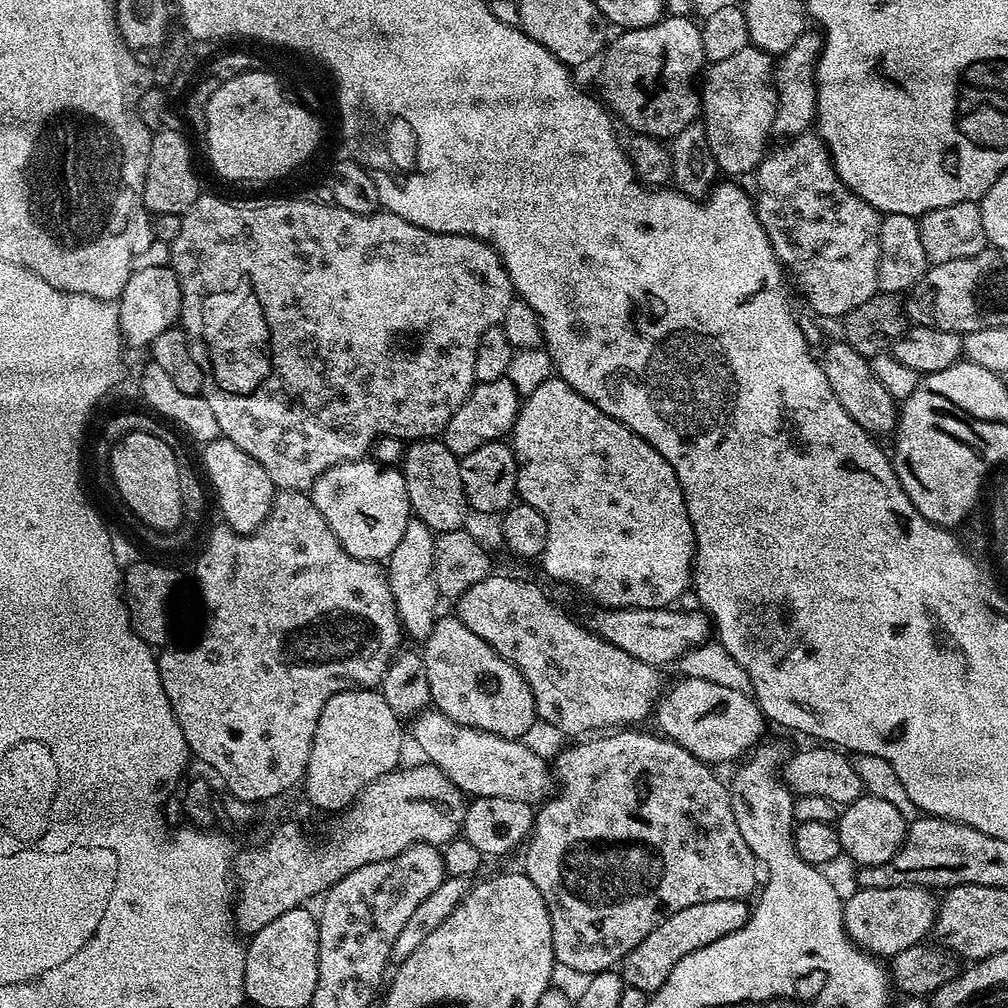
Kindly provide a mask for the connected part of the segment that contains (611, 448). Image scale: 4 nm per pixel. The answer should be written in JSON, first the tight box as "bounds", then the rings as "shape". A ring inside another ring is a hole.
{"bounds":[510,375,696,610],"shape":[[[558,375],[549,376],[546,382],[542,382],[542,386],[538,386],[538,390],[534,390],[530,395],[523,397],[520,413],[516,415],[516,425],[512,427],[510,433],[510,443],[512,452],[516,456],[516,465],[518,466],[518,482],[516,483],[516,495],[523,503],[534,506],[534,510],[538,510],[538,514],[542,514],[542,518],[546,518],[546,546],[544,552],[538,558],[538,564],[544,567],[544,572],[552,580],[557,580],[560,584],[569,584],[572,588],[577,588],[580,592],[585,592],[592,600],[597,600],[600,603],[599,607],[604,610],[619,610],[622,608],[667,608],[675,605],[676,599],[683,594],[684,591],[689,591],[690,577],[694,572],[694,549],[696,547],[696,535],[692,533],[692,523],[688,517],[686,510],[686,502],[684,501],[684,491],[678,482],[678,478],[674,474],[674,470],[670,466],[670,462],[666,462],[666,458],[662,458],[662,454],[658,454],[658,450],[654,446],[650,446],[650,442],[646,442],[638,434],[634,434],[628,429],[625,424],[618,422],[614,418],[610,418],[602,410],[598,410],[598,406],[594,406],[594,402],[587,400],[582,394],[578,394],[568,385],[564,379]]]}

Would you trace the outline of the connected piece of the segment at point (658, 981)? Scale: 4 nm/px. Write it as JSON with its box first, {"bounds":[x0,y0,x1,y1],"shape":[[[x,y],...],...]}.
{"bounds":[618,900,749,994],"shape":[[[715,900],[714,902],[698,902],[698,906],[686,906],[686,910],[678,910],[662,922],[658,922],[658,926],[654,926],[654,930],[650,930],[650,934],[646,934],[646,938],[642,938],[642,942],[638,942],[638,946],[634,946],[634,950],[630,950],[630,954],[626,954],[618,971],[623,976],[625,985],[637,987],[638,990],[647,994],[657,992],[670,978],[670,974],[676,971],[678,962],[682,962],[682,958],[692,956],[694,950],[708,948],[710,942],[724,940],[726,934],[739,932],[740,927],[748,923],[749,915],[749,905],[742,900]]]}

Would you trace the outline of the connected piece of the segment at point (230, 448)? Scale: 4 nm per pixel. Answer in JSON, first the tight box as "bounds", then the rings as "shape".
{"bounds":[202,438,278,534],"shape":[[[217,438],[212,440],[209,444],[203,445],[202,451],[204,451],[204,472],[203,475],[206,477],[208,475],[208,480],[212,483],[212,488],[216,491],[216,504],[220,507],[220,512],[224,515],[223,523],[227,525],[229,528],[233,528],[235,532],[243,532],[245,534],[249,532],[257,532],[258,529],[262,526],[262,522],[267,516],[270,514],[270,510],[272,509],[272,500],[276,497],[276,493],[278,491],[275,484],[272,483],[272,479],[270,478],[270,474],[266,474],[266,470],[262,470],[262,466],[258,466],[258,462],[254,462],[254,458],[250,458],[250,454],[246,454],[246,450],[242,450],[238,446],[234,446],[234,442],[230,442],[229,440],[223,438]]]}

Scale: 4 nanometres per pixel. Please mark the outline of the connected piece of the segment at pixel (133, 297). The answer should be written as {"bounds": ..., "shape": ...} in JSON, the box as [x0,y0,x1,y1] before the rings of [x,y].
{"bounds":[118,264,182,346],"shape":[[[168,264],[137,267],[126,282],[118,301],[120,335],[125,345],[151,346],[162,330],[173,327],[179,321],[182,306],[182,290],[176,271]]]}

